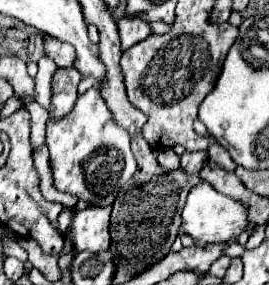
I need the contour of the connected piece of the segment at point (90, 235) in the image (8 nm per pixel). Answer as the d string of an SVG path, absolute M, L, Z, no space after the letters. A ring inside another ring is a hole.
M94 206L74 214L68 230L68 238L76 250L102 252L110 246L110 232L108 232L110 210L112 208Z

